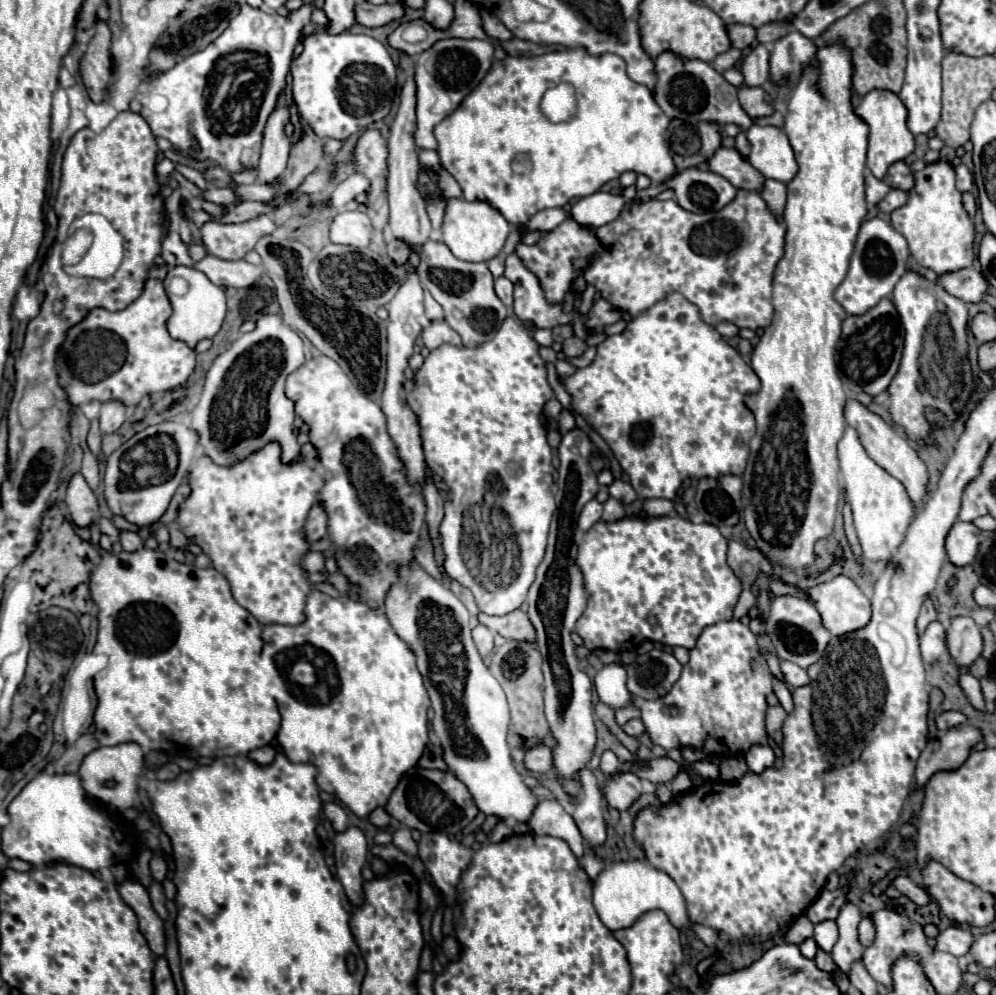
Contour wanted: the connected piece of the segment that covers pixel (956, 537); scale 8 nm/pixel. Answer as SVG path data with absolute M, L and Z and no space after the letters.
M955 522L947 536L947 554L955 566L967 566L979 552L979 528L971 522Z

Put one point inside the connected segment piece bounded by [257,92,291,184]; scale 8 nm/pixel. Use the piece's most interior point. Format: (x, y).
(276, 145)

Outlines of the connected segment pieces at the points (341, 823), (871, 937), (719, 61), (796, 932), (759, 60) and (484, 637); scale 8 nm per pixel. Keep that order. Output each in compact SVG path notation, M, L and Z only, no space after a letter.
M327 802L327 804L323 806L323 812L325 812L325 816L331 820L335 832L345 832L345 830L349 828L347 814L345 814L345 810L343 810L339 804L335 804L335 802Z
M863 918L859 924L859 942L867 948L875 942L875 926L869 918Z
M731 48L731 50L719 54L719 56L713 60L713 68L715 68L717 72L723 72L723 70L727 70L727 68L733 68L739 58L741 58L741 50Z
M799 916L787 930L785 934L785 940L787 942L793 942L793 944L801 944L803 940L811 938L813 936L813 924L809 922L807 916Z
M755 46L741 64L743 86L765 86L769 80L769 50L767 46Z
M479 624L473 630L473 640L475 640L475 646L477 646L477 650L479 650L481 656L487 656L493 650L493 632L487 626Z

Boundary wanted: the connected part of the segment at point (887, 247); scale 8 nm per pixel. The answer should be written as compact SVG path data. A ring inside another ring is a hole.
M881 218L865 220L861 224L861 230L859 230L859 236L857 236L857 242L855 242L855 252L851 256L847 278L837 288L835 300L851 316L865 314L881 298L891 296L897 280L907 270L907 258L909 258L907 240L889 222L885 222Z

